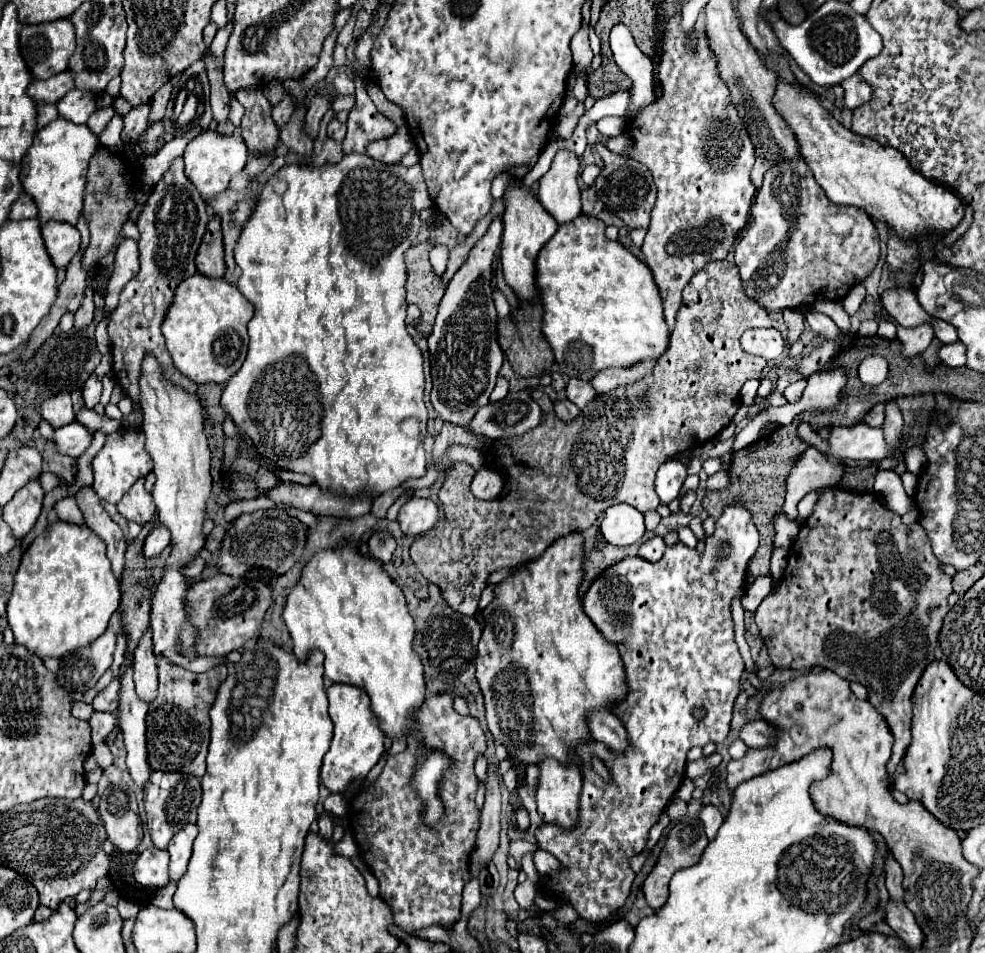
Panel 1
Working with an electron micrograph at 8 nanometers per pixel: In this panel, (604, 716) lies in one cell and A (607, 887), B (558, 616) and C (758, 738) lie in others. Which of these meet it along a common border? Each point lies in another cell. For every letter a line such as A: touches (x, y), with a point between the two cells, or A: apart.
A: touches (624, 729)
B: touches (587, 719)
C: apart

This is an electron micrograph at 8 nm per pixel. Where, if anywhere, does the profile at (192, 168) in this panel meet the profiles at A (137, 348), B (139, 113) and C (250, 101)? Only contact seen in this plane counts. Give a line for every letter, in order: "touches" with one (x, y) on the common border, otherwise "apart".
A: touches (191, 181)
B: apart
C: touches (244, 142)

